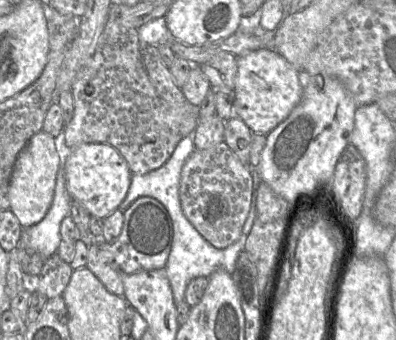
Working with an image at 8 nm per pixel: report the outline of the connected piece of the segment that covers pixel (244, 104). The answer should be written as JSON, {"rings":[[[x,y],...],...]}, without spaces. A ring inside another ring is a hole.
{"rings":[[[259,49],[237,56],[237,75],[235,79],[233,115],[243,120],[253,133],[268,135],[298,105],[303,96],[300,71],[284,57],[271,49]]]}

